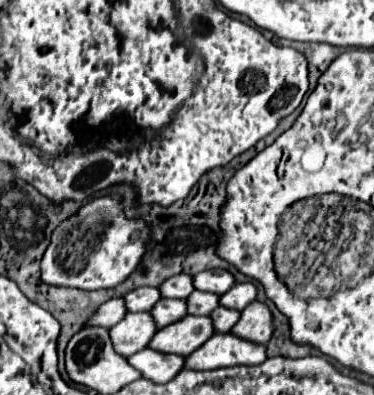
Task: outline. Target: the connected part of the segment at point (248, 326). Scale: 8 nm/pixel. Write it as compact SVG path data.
M251 302L243 312L239 322L231 328L235 336L243 336L243 340L255 340L257 344L267 344L273 328L271 328L271 312L263 302Z

